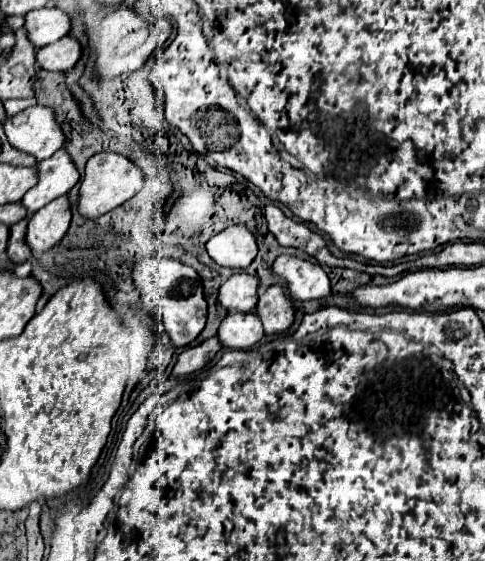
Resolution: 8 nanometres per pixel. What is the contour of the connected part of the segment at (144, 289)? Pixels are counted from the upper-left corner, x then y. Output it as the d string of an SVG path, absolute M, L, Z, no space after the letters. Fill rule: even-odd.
M149 257L133 265L131 277L137 291L141 293L139 307L147 313L155 313L165 323L167 335L175 347L185 347L197 339L205 327L207 303L203 297L201 279L193 267L167 257Z

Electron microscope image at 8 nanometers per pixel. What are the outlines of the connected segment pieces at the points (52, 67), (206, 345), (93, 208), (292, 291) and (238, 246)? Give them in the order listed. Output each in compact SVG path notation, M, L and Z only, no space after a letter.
M69 35L37 49L37 65L45 71L69 71L79 57L81 45Z
M215 337L203 341L197 347L185 349L177 357L177 363L173 367L173 377L183 377L183 375L189 375L189 373L195 373L195 371L203 369L217 355L219 349L221 349L221 345L217 343Z
M97 153L85 165L85 177L79 187L79 213L87 219L97 219L103 213L119 207L127 199L131 199L143 185L141 171L119 153Z
M281 255L273 263L273 271L287 285L289 297L293 301L327 299L333 295L329 277L317 263L311 263L299 257Z
M233 225L207 241L207 253L217 265L243 271L255 259L257 243L249 229Z

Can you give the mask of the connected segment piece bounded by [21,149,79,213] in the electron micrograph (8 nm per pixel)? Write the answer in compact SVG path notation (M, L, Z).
M59 149L49 159L37 163L37 185L23 195L21 205L29 213L35 213L53 199L65 195L77 181L79 173L73 167L73 161L63 149Z

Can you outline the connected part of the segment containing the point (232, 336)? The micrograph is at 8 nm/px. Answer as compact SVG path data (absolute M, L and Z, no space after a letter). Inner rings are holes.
M229 313L217 329L217 339L227 349L249 349L261 337L263 327L255 313Z

